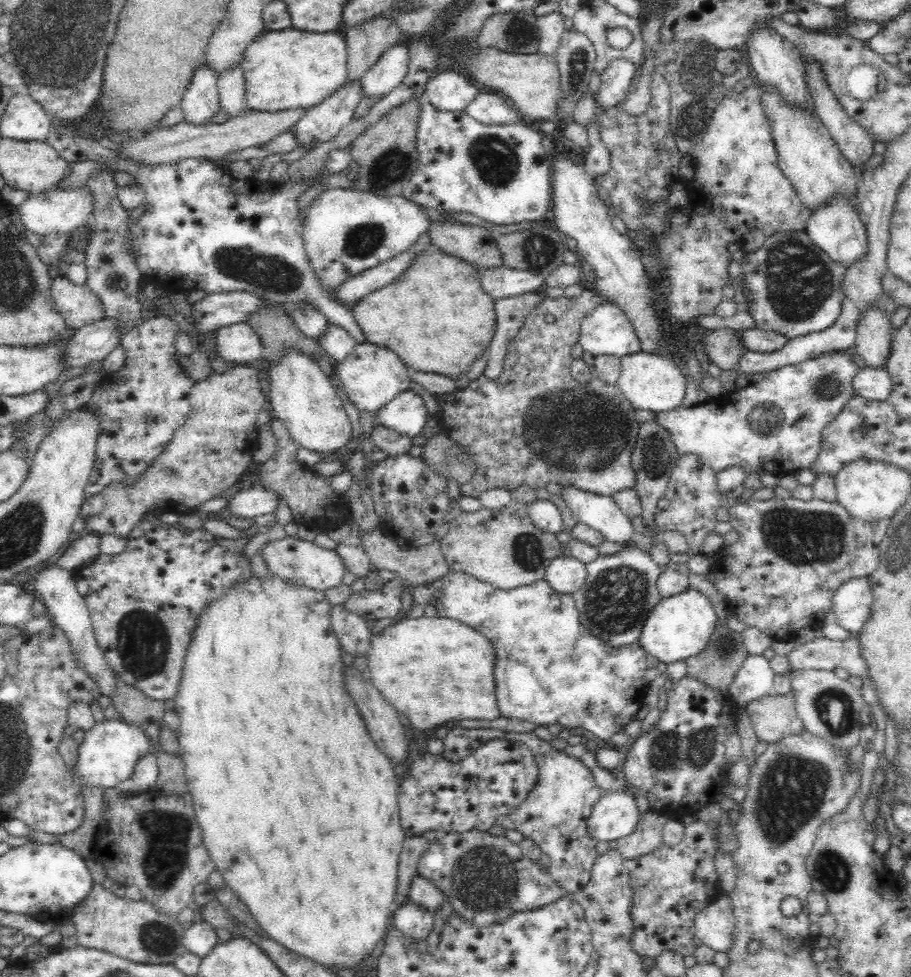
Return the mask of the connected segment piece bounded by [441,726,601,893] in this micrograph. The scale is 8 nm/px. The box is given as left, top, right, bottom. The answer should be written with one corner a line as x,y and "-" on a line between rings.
452,727
443,738
444,750
441,752
448,760
470,756
478,747
490,740
508,740
525,744
538,763
539,780
530,794
518,808
512,810
510,816
501,817
496,824
504,828
518,830
532,839
543,853
548,854
551,863
547,869
552,878
569,893
582,888
590,878
598,854
597,840
590,835
587,820
594,804
600,800
601,789
595,784
590,769
579,760
572,758
560,749
554,749
546,740
537,737
533,731
526,733
504,732
498,729

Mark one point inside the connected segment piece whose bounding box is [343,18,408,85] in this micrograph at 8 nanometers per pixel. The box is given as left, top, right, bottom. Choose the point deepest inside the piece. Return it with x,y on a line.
365,44

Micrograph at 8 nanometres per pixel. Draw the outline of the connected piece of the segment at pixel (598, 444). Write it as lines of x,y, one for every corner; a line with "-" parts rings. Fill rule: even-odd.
587,287
578,298
565,295
550,298
544,295
524,317
518,332
512,337
498,378
486,378
482,372
461,389
439,395
422,391
429,404
428,417
436,418
442,431
454,434
454,440
476,459
477,473
466,487
460,489
460,496
479,498
488,489
503,488
512,492
522,485
546,489
550,482
602,496
612,496
624,488
635,486
635,472
630,462
640,426
634,417
635,408
617,384
604,382
600,378
583,383
574,379
568,369
568,363
573,358
571,348
579,340
582,320
605,302
594,288
589,290
-
446,406
454,408
454,428
443,424

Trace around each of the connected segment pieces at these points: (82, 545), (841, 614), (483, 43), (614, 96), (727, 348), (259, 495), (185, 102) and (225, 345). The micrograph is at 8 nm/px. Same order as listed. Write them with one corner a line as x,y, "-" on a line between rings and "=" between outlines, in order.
89,534
76,540
62,550
62,556
58,558
58,569
74,572
80,567
90,566
101,554
100,536
=
868,577
846,581
833,594
832,609
839,628
857,637
862,633
873,603
=
498,12
484,20
476,42
480,48
498,48
519,54
538,53
540,32
537,17
529,12
=
616,60
599,73
601,78
600,88
592,98
596,108
606,110
610,106
620,106
629,94
639,66
626,60
=
718,328
719,330
705,338
706,354
710,362
714,362
722,370
733,370
739,356
748,351
741,342
740,331
=
252,486
249,489
239,489
230,496
226,509
232,517
252,521
255,516
268,514
277,510
277,495
270,489
=
204,60
193,70
190,86
181,100
181,108
186,122
204,124
215,112
219,111
217,74
=
244,322
218,327
214,335
214,355
231,364
260,363
259,336

